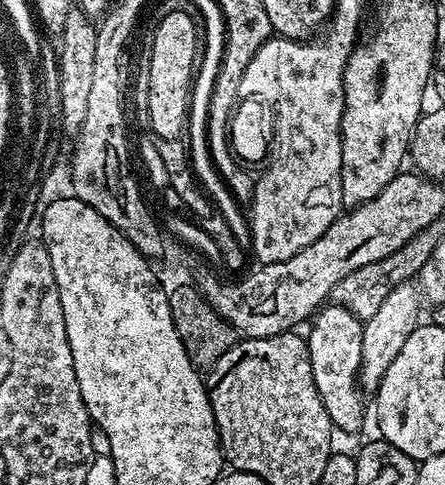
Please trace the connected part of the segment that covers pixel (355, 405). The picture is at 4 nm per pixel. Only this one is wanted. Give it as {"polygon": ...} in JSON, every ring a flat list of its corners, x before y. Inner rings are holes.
{"polygon":[[330,302,314,313,308,324,310,336,305,337,312,362,312,378,316,378,316,390,320,390,320,402,324,402,324,410,328,410,328,418,339,433,356,431,366,416,366,404,358,383,362,325,363,321,343,304]]}

